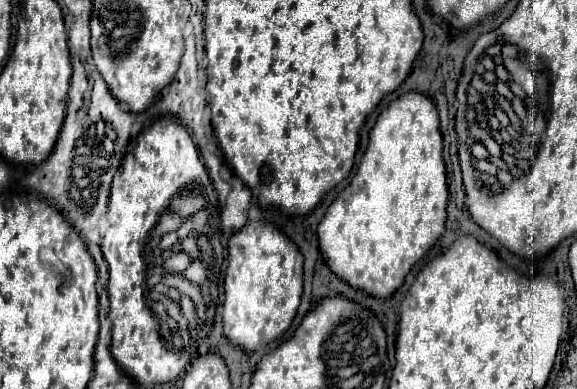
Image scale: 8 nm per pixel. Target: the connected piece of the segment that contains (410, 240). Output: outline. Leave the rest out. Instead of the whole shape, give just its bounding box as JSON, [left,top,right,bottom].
[318,90,448,298]

